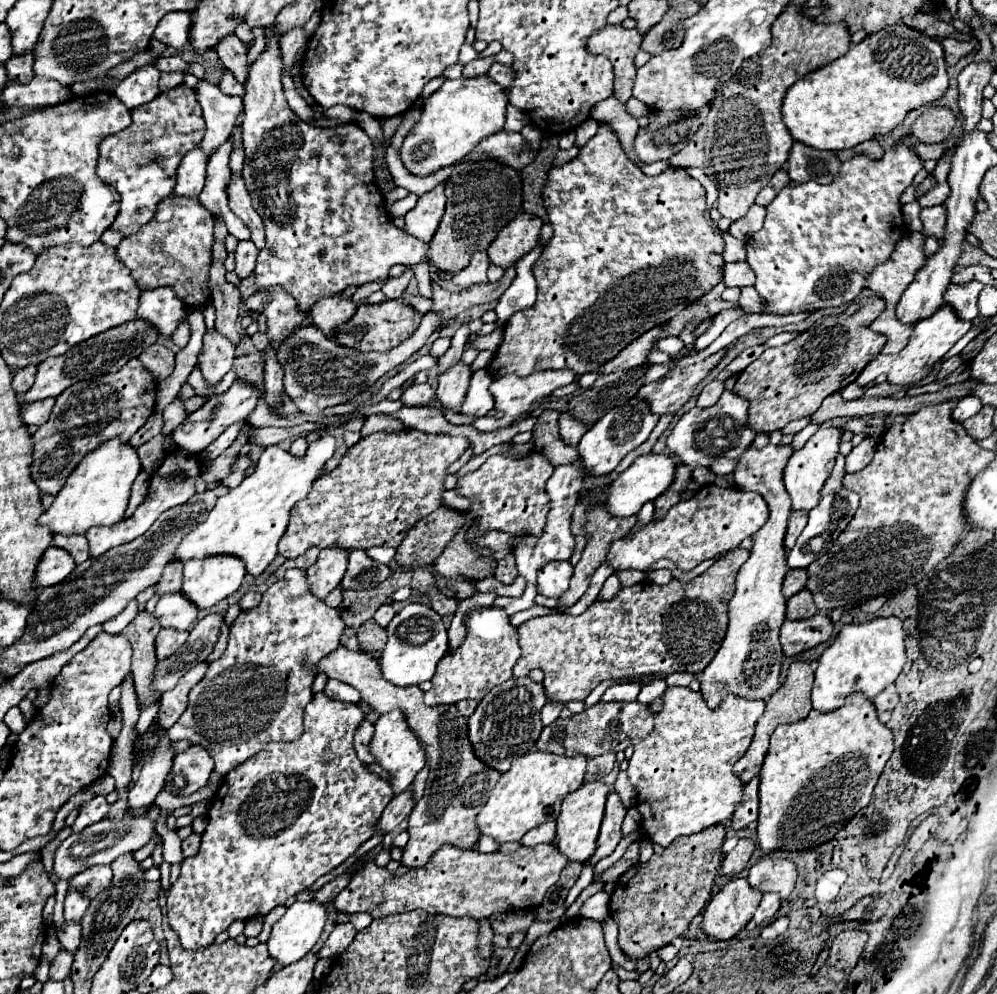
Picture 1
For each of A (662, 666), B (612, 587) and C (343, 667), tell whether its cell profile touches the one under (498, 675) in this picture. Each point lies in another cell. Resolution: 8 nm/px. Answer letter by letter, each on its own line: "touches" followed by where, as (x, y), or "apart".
A: touches (520, 651)
B: apart
C: touches (435, 705)

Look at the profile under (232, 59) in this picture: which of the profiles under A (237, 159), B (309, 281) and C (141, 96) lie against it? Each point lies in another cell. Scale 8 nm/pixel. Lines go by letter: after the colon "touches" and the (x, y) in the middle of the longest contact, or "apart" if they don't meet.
A: apart
B: touches (246, 76)
C: apart

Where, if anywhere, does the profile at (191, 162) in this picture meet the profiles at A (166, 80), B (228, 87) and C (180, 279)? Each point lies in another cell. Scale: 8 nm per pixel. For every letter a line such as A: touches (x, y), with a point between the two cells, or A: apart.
A: apart
B: apart
C: touches (184, 196)

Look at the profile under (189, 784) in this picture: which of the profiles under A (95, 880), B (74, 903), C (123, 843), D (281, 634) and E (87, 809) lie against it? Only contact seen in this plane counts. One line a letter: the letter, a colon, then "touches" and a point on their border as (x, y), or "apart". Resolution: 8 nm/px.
A: apart
B: apart
C: apart
D: touches (207, 752)
E: apart

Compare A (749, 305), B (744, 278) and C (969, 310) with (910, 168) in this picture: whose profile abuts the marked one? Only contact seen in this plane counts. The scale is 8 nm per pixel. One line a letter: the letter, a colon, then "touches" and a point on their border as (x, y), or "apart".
A: touches (760, 297)
B: touches (752, 271)
C: apart

